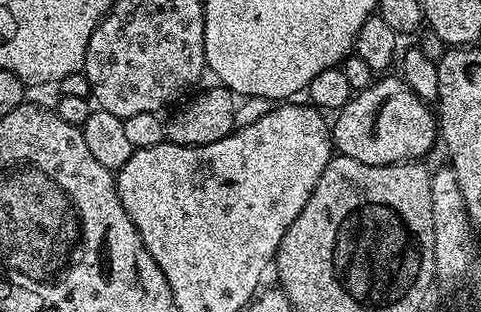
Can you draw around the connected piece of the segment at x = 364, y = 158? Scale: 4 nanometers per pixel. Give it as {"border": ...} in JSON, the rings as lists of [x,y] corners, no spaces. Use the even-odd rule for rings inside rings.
{"border":[[[385,75],[358,92],[331,121],[334,150],[368,165],[398,165],[404,161],[420,162],[439,141],[439,126],[432,108],[407,87],[400,76]]]}

